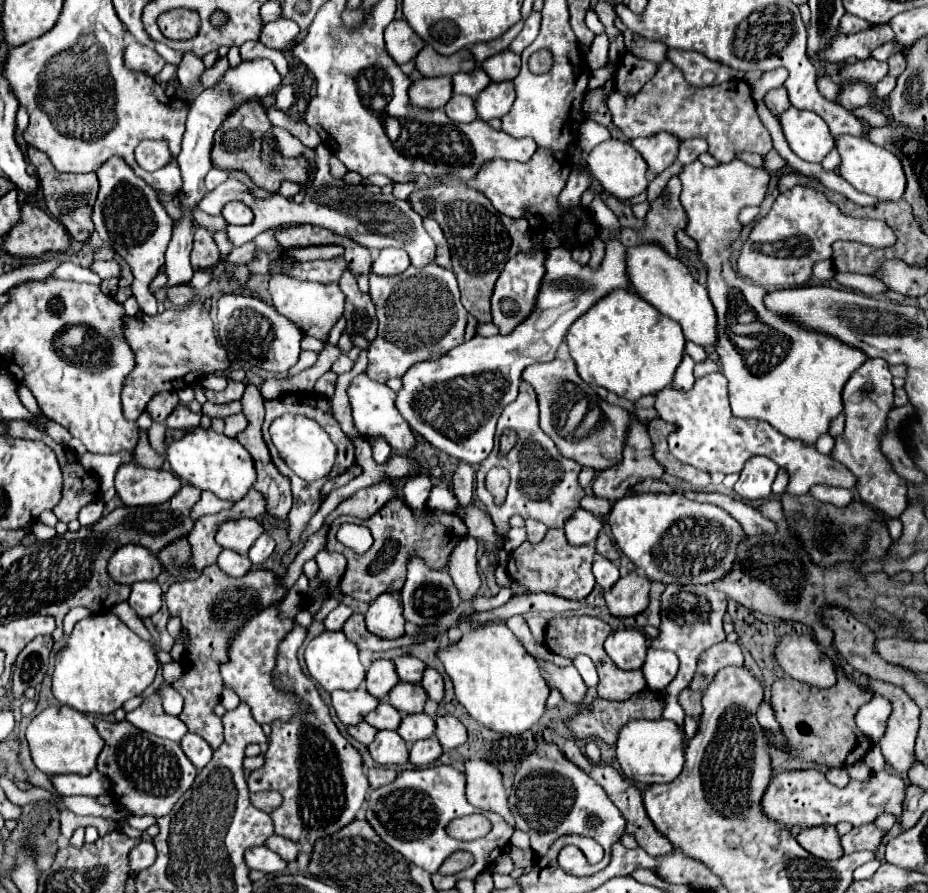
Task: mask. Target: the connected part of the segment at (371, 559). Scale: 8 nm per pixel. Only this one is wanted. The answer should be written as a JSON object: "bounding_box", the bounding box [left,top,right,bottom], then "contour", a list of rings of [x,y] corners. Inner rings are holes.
{"bounding_box":[326,496,468,602],"contour":[[[394,496],[392,500],[388,500],[372,518],[368,520],[356,520],[352,516],[340,516],[330,524],[328,530],[328,542],[326,548],[330,552],[342,552],[348,558],[348,568],[344,574],[344,580],[340,582],[342,594],[348,594],[360,602],[372,602],[374,598],[378,598],[382,592],[398,592],[404,586],[404,576],[406,576],[406,562],[408,556],[412,552],[416,552],[418,556],[424,556],[424,562],[430,568],[442,570],[446,568],[452,550],[458,546],[460,540],[464,540],[468,536],[468,528],[462,522],[460,516],[450,514],[450,512],[436,512],[430,510],[428,506],[424,508],[424,522],[418,522],[418,518],[414,516],[412,508],[404,502],[402,496]],[[342,522],[356,522],[366,526],[372,536],[374,536],[374,544],[366,554],[356,554],[354,550],[344,548],[338,540],[336,540],[336,530]]]}

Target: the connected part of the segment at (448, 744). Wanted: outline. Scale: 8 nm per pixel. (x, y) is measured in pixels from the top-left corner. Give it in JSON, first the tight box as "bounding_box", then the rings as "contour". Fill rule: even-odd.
{"bounding_box":[436,716,466,750],"contour":[[[440,716],[436,718],[436,736],[444,750],[456,748],[466,742],[466,728],[454,716]]]}

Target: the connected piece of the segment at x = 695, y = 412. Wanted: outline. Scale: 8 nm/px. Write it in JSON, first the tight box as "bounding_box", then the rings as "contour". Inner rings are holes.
{"bounding_box":[656,372,852,496],"contour":[[[714,372],[704,378],[698,378],[688,392],[680,392],[674,388],[664,388],[656,394],[656,410],[662,420],[674,426],[668,436],[670,454],[684,464],[696,466],[704,472],[740,472],[744,462],[756,454],[772,458],[780,468],[784,468],[790,476],[792,486],[788,486],[788,494],[802,496],[814,484],[828,484],[840,488],[852,488],[852,472],[842,464],[836,464],[830,456],[820,454],[812,444],[804,444],[802,440],[792,440],[778,430],[774,430],[764,420],[744,420],[736,418],[730,412],[728,404],[728,380],[724,374]]]}

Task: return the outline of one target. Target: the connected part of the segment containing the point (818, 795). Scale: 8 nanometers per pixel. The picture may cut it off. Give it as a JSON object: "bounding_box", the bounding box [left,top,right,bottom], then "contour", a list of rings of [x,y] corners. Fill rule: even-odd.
{"bounding_box":[760,770,906,830],"contour":[[[798,770],[798,772],[784,772],[774,776],[760,800],[760,806],[766,818],[784,824],[784,828],[788,830],[792,830],[794,826],[798,828],[814,828],[822,824],[836,826],[838,822],[860,826],[860,824],[874,822],[876,816],[882,814],[884,810],[894,816],[900,816],[904,792],[906,792],[904,788],[906,788],[904,778],[892,776],[886,770],[874,774],[868,784],[850,780],[846,788],[836,788],[834,784],[830,784],[822,772]]]}

